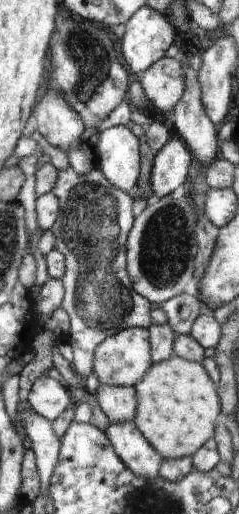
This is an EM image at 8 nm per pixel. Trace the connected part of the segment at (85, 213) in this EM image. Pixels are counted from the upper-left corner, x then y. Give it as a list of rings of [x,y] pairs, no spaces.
[[[70,165],[65,169],[57,169],[57,182],[52,192],[59,200],[59,211],[58,219],[50,231],[55,237],[54,248],[64,255],[66,263],[66,272],[61,280],[64,287],[61,307],[70,319],[67,342],[74,354],[72,368],[83,381],[94,370],[95,352],[109,336],[114,336],[117,332],[130,327],[148,330],[156,326],[151,318],[151,310],[155,310],[155,304],[138,294],[128,272],[127,243],[130,232],[139,219],[139,216],[133,216],[133,204],[135,204],[133,197],[122,189],[115,188],[115,185],[103,176],[102,169],[96,167],[88,174],[81,175],[73,171]]]

